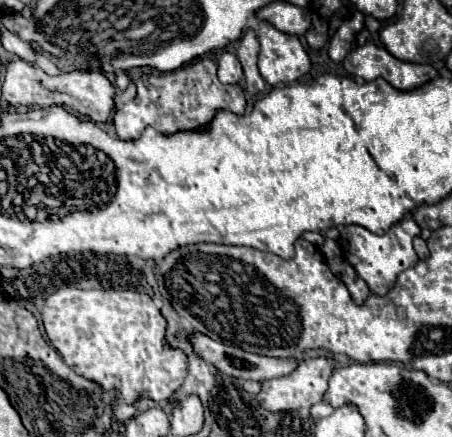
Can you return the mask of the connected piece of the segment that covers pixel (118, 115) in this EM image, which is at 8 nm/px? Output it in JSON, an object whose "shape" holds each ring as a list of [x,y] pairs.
{"shape":[[[197,58],[171,72],[145,72],[137,80],[137,96],[115,112],[113,124],[121,140],[135,140],[145,126],[153,126],[159,132],[203,128],[217,110],[241,114],[245,110],[245,92],[239,84],[223,84],[217,78],[217,64],[213,60]]]}

